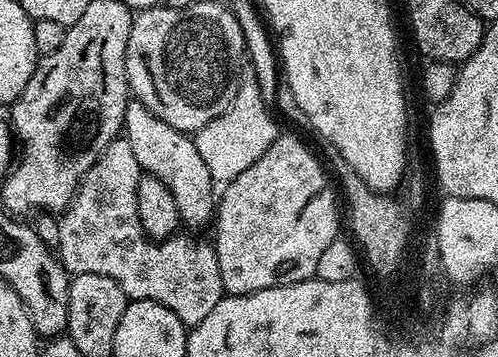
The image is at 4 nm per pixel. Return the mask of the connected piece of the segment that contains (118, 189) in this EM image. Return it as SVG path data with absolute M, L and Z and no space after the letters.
M118 139L110 143L99 155L99 159L87 171L81 181L73 202L59 217L59 243L55 246L59 260L65 272L78 277L79 275L107 275L107 279L115 279L119 287L123 287L129 301L158 301L163 303L175 315L179 315L186 327L203 323L207 315L211 315L215 303L219 303L225 288L219 275L219 259L217 250L208 240L200 241L197 235L181 237L174 235L164 241L154 241L143 231L143 223L139 223L139 203L137 188L143 176L139 162L131 152L131 143Z

